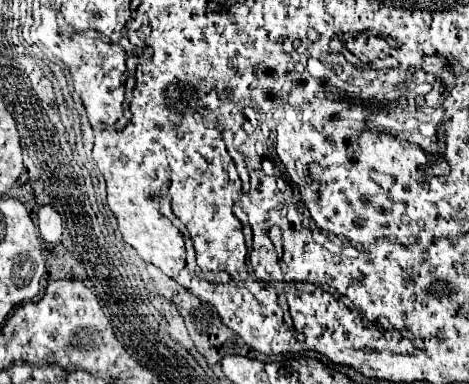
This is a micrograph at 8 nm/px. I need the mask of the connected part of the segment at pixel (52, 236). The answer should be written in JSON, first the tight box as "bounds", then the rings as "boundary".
{"bounds":[37,208,63,244],"boundary":[[[39,208],[37,210],[37,228],[39,228],[41,236],[45,238],[45,242],[57,244],[63,233],[62,217],[59,216],[59,212],[41,212],[41,208]]]}

